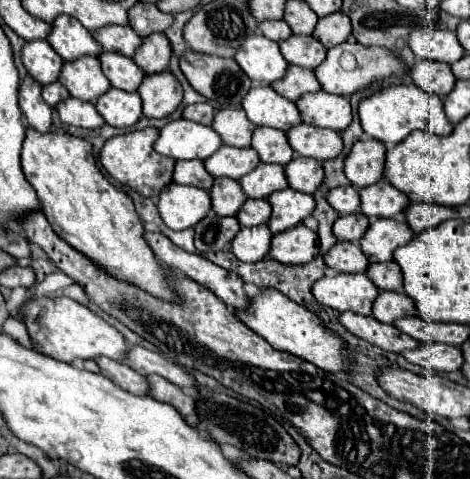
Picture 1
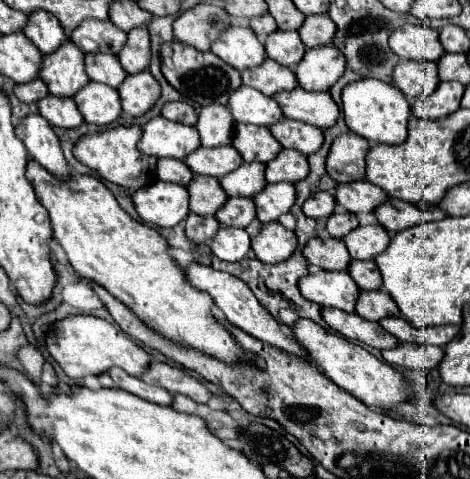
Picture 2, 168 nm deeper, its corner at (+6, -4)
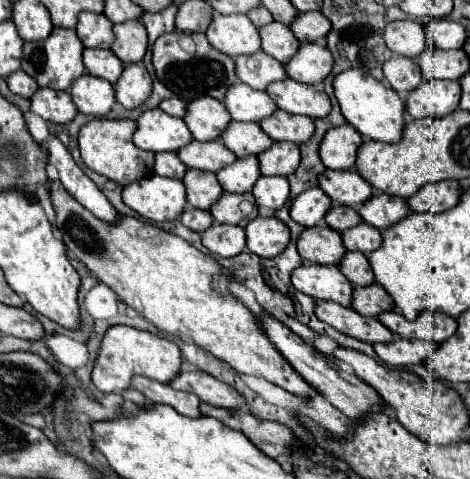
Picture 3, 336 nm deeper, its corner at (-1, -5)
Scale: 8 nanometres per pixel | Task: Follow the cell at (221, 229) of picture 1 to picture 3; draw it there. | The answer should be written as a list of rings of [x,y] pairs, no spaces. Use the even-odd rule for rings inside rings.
[[[187,207],[183,211],[183,215],[181,215],[181,223],[187,225],[189,229],[201,233],[207,227],[211,227],[213,219],[211,219],[211,213],[209,211],[201,211],[201,209],[195,209],[195,207]]]

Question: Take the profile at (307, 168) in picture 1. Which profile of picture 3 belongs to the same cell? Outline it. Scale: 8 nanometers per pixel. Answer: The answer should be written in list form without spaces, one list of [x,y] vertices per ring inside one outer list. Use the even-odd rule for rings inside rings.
[[[275,141],[271,145],[271,149],[261,153],[257,159],[259,159],[263,175],[287,177],[287,175],[295,173],[295,167],[299,167],[301,153],[299,153],[299,145],[295,145],[295,143]]]

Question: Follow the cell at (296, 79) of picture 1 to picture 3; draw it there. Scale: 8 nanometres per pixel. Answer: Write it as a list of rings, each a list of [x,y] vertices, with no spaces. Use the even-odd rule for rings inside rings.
[[[257,51],[255,55],[237,57],[235,71],[243,83],[247,83],[253,89],[261,89],[261,91],[265,91],[267,85],[271,85],[275,81],[287,79],[285,65],[263,51]]]

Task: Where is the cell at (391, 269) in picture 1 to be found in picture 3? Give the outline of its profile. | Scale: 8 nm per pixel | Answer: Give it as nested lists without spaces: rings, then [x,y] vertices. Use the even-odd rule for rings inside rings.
[[[347,251],[347,255],[343,255],[343,259],[339,263],[339,269],[355,287],[363,287],[363,285],[373,285],[375,283],[375,275],[371,271],[369,259],[363,253]]]

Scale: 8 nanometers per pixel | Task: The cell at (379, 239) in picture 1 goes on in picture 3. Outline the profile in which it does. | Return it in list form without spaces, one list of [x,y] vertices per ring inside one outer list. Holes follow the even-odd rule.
[[[359,223],[357,227],[351,227],[351,229],[343,231],[341,237],[343,237],[343,243],[349,251],[361,251],[365,255],[375,251],[383,243],[381,231],[367,225],[367,223]]]

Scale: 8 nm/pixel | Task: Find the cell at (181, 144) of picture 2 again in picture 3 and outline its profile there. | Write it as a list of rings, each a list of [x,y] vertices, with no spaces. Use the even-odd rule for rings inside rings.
[[[149,109],[137,119],[137,131],[133,143],[139,149],[161,153],[161,151],[179,151],[193,141],[191,131],[183,119],[171,117],[161,109]]]

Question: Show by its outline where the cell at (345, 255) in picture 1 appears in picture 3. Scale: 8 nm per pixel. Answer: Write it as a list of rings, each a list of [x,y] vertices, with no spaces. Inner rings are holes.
[[[309,227],[301,233],[297,243],[299,255],[317,265],[339,265],[339,259],[347,253],[341,235],[329,227]]]

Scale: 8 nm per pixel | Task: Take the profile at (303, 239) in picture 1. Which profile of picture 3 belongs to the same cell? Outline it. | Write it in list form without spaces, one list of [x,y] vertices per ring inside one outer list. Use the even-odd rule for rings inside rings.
[[[257,217],[247,227],[247,247],[251,253],[273,259],[279,251],[285,251],[291,235],[289,227],[277,217]]]

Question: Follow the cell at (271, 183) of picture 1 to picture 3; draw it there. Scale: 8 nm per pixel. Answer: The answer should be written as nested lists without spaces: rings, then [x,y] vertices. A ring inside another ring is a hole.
[[[255,157],[237,159],[233,165],[223,167],[217,173],[217,179],[219,179],[223,191],[229,191],[229,193],[251,191],[259,177],[261,177],[261,171],[259,171],[259,161]]]

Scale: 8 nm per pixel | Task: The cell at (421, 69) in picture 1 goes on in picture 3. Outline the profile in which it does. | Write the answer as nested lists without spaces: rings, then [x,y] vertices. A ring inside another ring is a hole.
[[[391,57],[383,65],[383,73],[385,73],[385,79],[389,81],[389,85],[399,95],[411,93],[415,87],[419,87],[425,81],[423,71],[419,71],[419,63],[415,63],[409,57]]]

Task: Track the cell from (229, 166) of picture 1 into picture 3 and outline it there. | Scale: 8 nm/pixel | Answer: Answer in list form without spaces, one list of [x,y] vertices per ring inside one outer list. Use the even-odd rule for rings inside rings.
[[[193,141],[189,145],[185,145],[183,149],[177,151],[179,159],[193,169],[201,169],[201,171],[211,171],[217,173],[219,169],[231,165],[237,157],[227,151],[227,147],[223,147],[223,141]]]

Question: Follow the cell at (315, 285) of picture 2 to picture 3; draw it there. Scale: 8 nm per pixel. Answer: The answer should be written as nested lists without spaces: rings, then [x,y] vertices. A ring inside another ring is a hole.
[[[301,265],[293,271],[291,283],[315,301],[335,301],[343,307],[351,305],[355,289],[337,267],[329,265]]]

